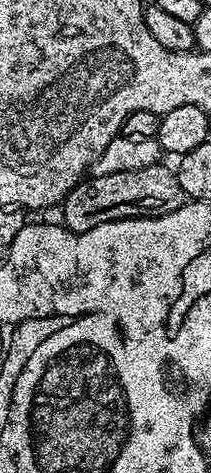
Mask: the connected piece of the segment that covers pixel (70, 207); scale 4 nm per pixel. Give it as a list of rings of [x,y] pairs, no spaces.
[[[158,164],[149,168],[137,168],[137,172],[113,172],[113,176],[87,176],[83,181],[67,193],[61,203],[63,210],[62,225],[80,234],[89,232],[89,228],[97,228],[102,222],[120,222],[126,218],[160,218],[162,214],[177,212],[177,208],[187,205],[189,199],[185,188],[177,180],[175,170],[166,164]]]

